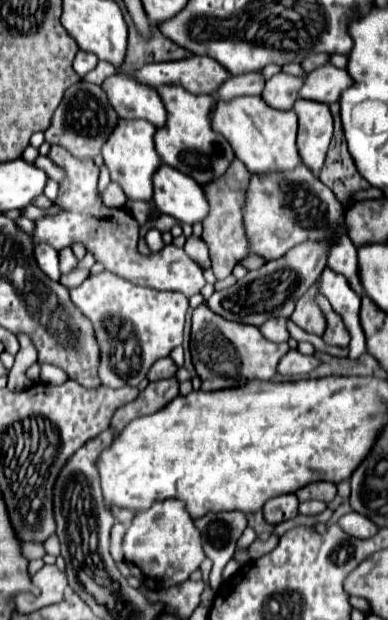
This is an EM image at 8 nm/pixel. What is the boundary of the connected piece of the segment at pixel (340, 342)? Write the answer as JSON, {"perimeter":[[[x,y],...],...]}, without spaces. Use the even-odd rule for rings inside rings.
{"perimeter":[[[317,295],[315,301],[317,301],[319,309],[323,311],[323,315],[325,315],[325,319],[327,319],[327,329],[325,329],[325,333],[323,333],[323,341],[325,341],[327,345],[335,345],[335,347],[343,347],[343,349],[349,347],[349,339],[351,339],[351,337],[349,337],[343,321],[341,321],[341,317],[331,309],[329,301],[327,301],[323,295]]]}

